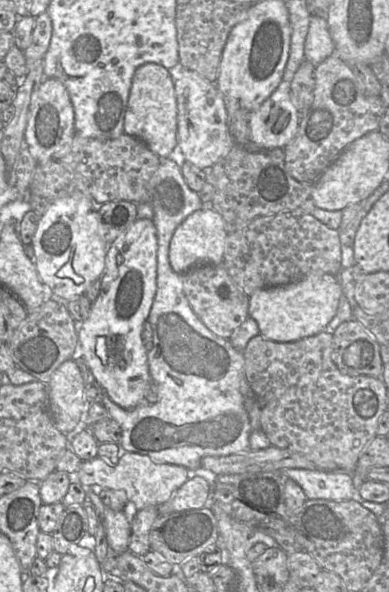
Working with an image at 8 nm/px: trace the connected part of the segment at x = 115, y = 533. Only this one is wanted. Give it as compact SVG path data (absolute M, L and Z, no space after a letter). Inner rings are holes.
M93 491L88 492L88 498L88 501L90 501L101 514L101 521L105 527L110 549L116 553L128 551L131 525L126 519L124 512L114 511L106 507L99 496Z

